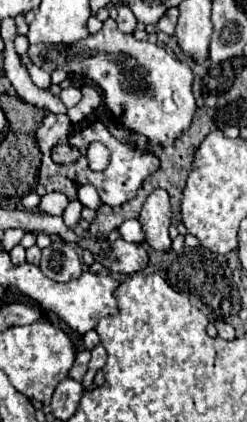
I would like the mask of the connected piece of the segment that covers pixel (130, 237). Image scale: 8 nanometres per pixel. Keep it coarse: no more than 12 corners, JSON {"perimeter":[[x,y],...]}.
{"perimeter":[[138,219],[124,221],[120,231],[124,241],[142,243],[144,229]]}

